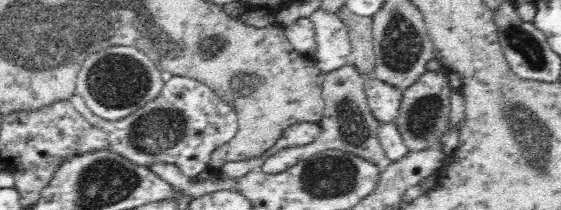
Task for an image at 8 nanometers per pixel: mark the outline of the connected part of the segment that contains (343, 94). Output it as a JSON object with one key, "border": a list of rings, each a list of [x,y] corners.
{"border":[[[351,63],[339,70],[325,73],[325,80],[321,88],[324,110],[323,118],[319,120],[318,124],[318,136],[311,141],[311,144],[279,150],[277,154],[266,158],[261,170],[267,174],[279,174],[279,172],[299,164],[302,160],[307,160],[319,152],[330,150],[350,152],[359,158],[364,157],[371,164],[386,161],[385,151],[378,139],[378,128],[381,122],[375,119],[371,109],[367,106],[367,97],[365,97],[365,89],[363,89],[366,80],[367,77]]]}

